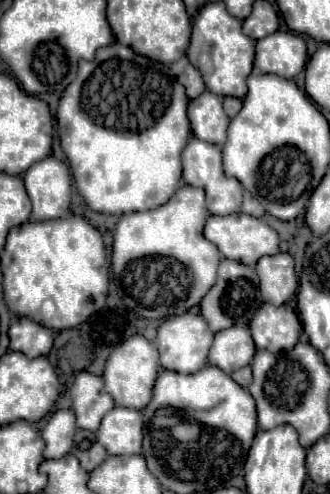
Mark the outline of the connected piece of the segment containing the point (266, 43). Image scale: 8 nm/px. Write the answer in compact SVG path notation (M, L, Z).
M277 31L257 41L255 69L275 73L285 79L297 77L307 63L305 41L291 31Z

